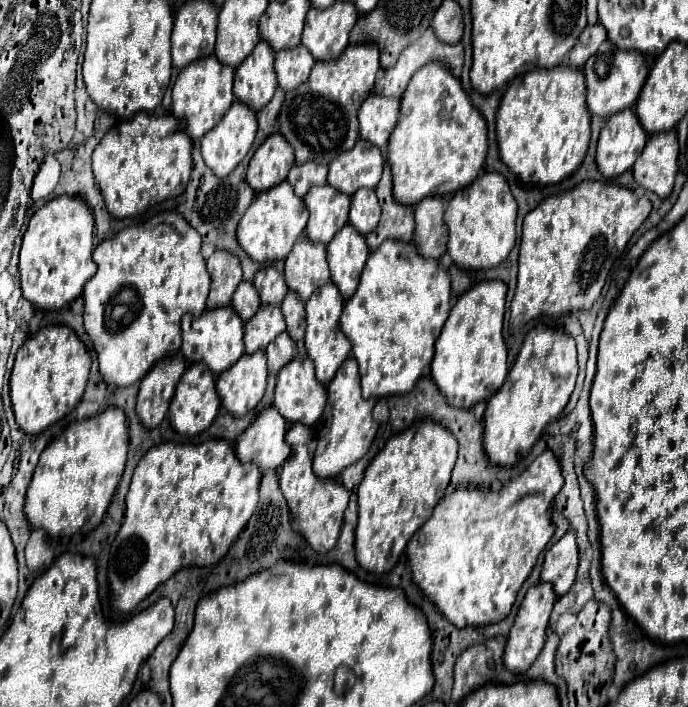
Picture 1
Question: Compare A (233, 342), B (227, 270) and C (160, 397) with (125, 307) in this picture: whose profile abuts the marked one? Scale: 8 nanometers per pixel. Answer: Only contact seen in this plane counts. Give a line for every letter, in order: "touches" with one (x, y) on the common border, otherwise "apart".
A: touches (180, 324)
B: touches (210, 283)
C: touches (157, 362)

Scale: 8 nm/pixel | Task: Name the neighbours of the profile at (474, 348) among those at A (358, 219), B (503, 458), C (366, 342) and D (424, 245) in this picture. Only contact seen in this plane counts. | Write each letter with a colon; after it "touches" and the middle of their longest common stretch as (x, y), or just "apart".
A: apart
B: touches (501, 384)
C: touches (439, 334)
D: apart

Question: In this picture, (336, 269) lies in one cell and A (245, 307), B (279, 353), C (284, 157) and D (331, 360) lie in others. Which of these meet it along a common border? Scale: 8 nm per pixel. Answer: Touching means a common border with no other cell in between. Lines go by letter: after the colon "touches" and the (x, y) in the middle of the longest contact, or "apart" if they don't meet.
A: apart
B: apart
C: apart
D: touches (338, 289)

